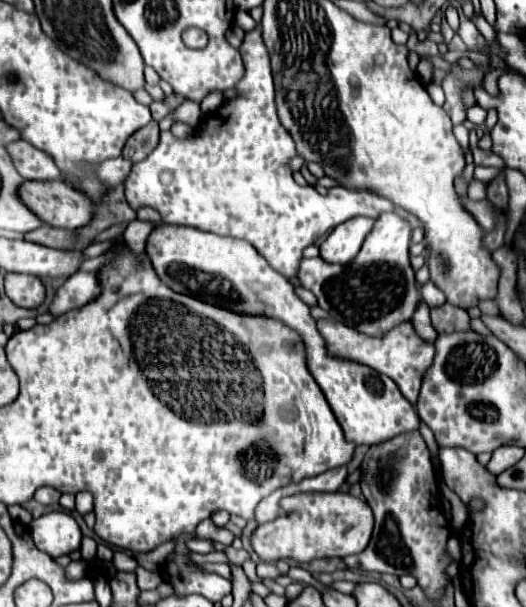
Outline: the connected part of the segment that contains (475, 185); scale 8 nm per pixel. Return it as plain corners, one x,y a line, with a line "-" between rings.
473,179
471,183
469,183
469,193
467,193
467,197
469,199
473,199
473,201
477,201
477,199
485,199
485,183
483,181
477,181
477,179

